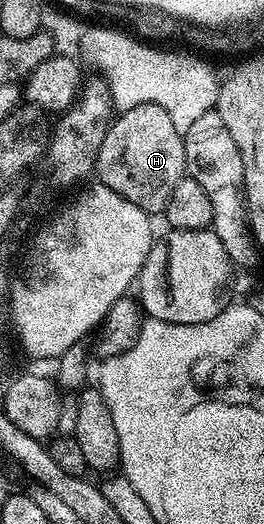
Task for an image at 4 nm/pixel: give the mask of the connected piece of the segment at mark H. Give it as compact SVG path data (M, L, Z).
M144 104L123 111L111 123L104 142L100 142L100 154L96 165L97 183L108 186L136 206L151 214L165 213L166 204L172 197L178 183L186 176L186 159L184 158L183 135L176 132L168 113L158 105Z

